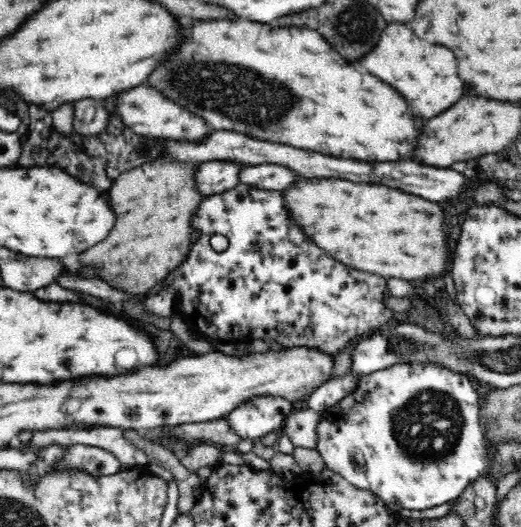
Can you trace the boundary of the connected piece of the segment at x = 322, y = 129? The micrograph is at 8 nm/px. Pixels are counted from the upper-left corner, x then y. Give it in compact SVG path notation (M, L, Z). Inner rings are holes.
M219 20L219 22L197 22L191 28L187 28L187 36L189 42L183 46L181 54L177 58L173 58L171 62L167 62L165 66L161 66L153 76L151 82L155 88L159 88L163 94L167 94L167 98L171 98L175 104L181 104L185 110L199 114L209 128L213 128L215 132L237 132L237 134L245 134L253 140L265 140L265 142L273 142L273 144L287 144L291 148L299 148L299 150L307 150L307 152L319 152L325 156L333 156L333 158L341 158L341 160L365 160L365 162L399 162L399 160L411 160L411 156L407 156L407 152L411 152L411 144L415 144L415 128L419 128L419 120L411 120L411 116L407 116L407 108L403 108L403 100L399 100L399 96L395 96L395 92L391 92L391 88L387 88L387 84L379 84L379 80L375 80L375 76L371 76L369 72L359 72L353 64L349 64L337 50L333 50L333 46L329 46L329 42L321 36L321 32L315 32L311 28L271 28L267 24L259 24L259 22L227 22L227 20Z

